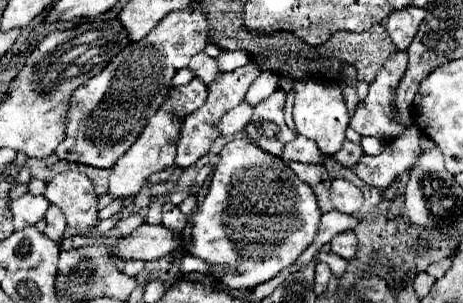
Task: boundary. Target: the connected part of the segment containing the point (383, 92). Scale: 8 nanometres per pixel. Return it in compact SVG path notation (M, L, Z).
M394 53L384 69L378 73L378 77L374 79L374 83L370 83L370 91L368 91L368 97L364 101L360 101L356 105L356 111L354 115L350 117L350 127L360 133L362 137L370 135L370 137L378 137L382 141L396 141L398 137L404 135L404 131L408 129L406 125L400 123L400 119L394 117L394 111L396 111L396 105L394 105L394 97L396 97L396 89L398 89L398 83L400 79L404 77L406 73L406 63L408 63L408 55L406 53Z

